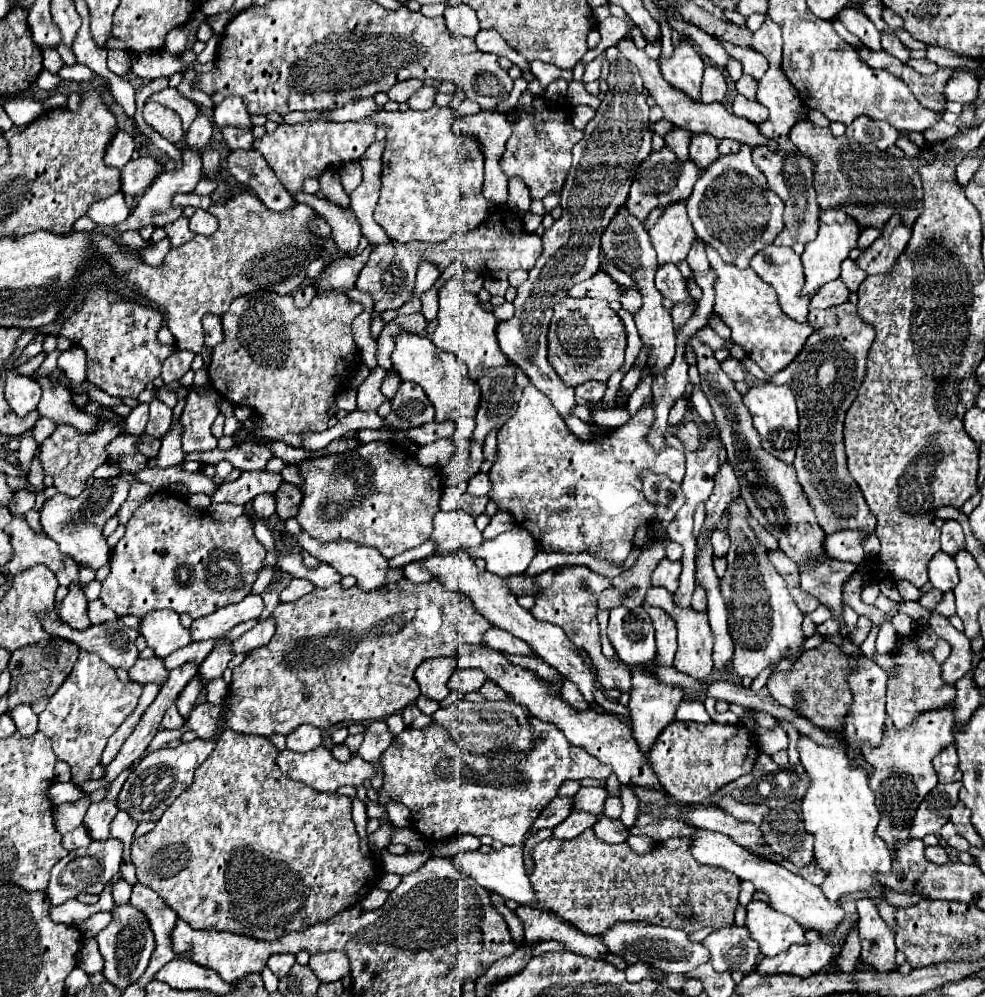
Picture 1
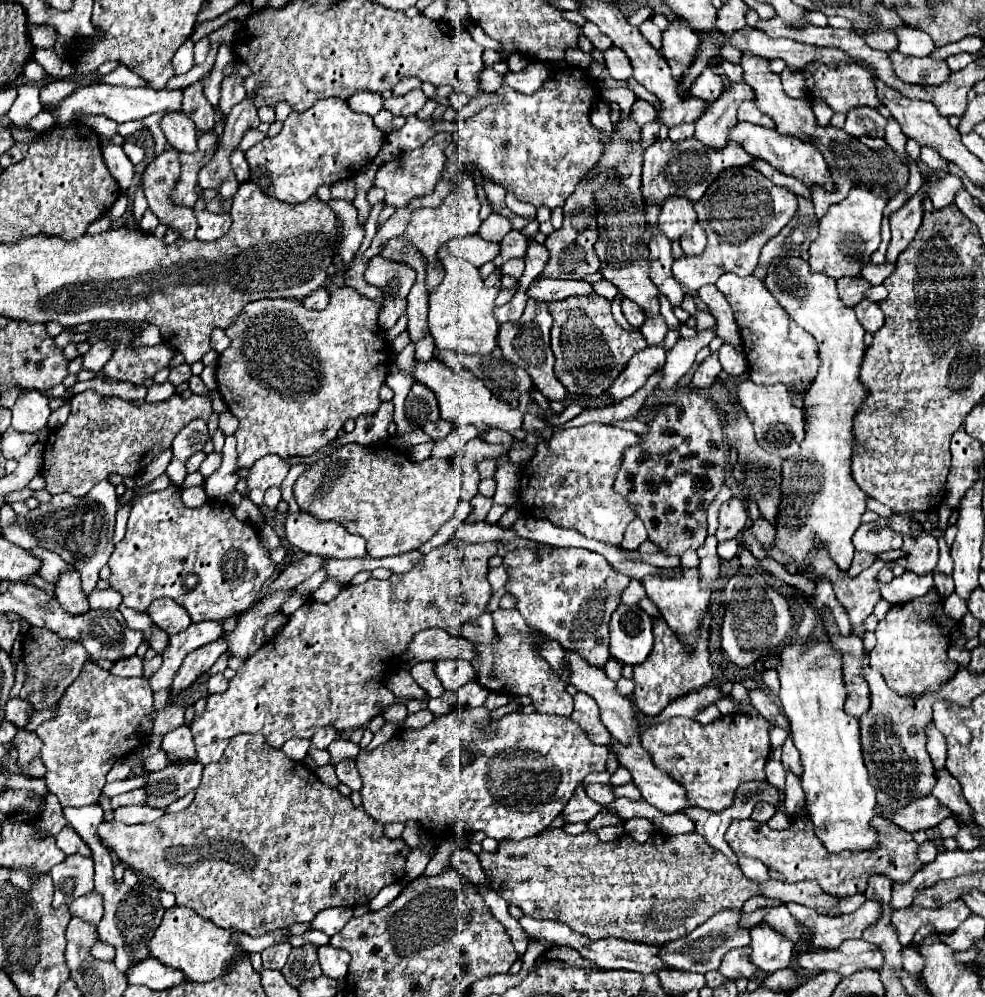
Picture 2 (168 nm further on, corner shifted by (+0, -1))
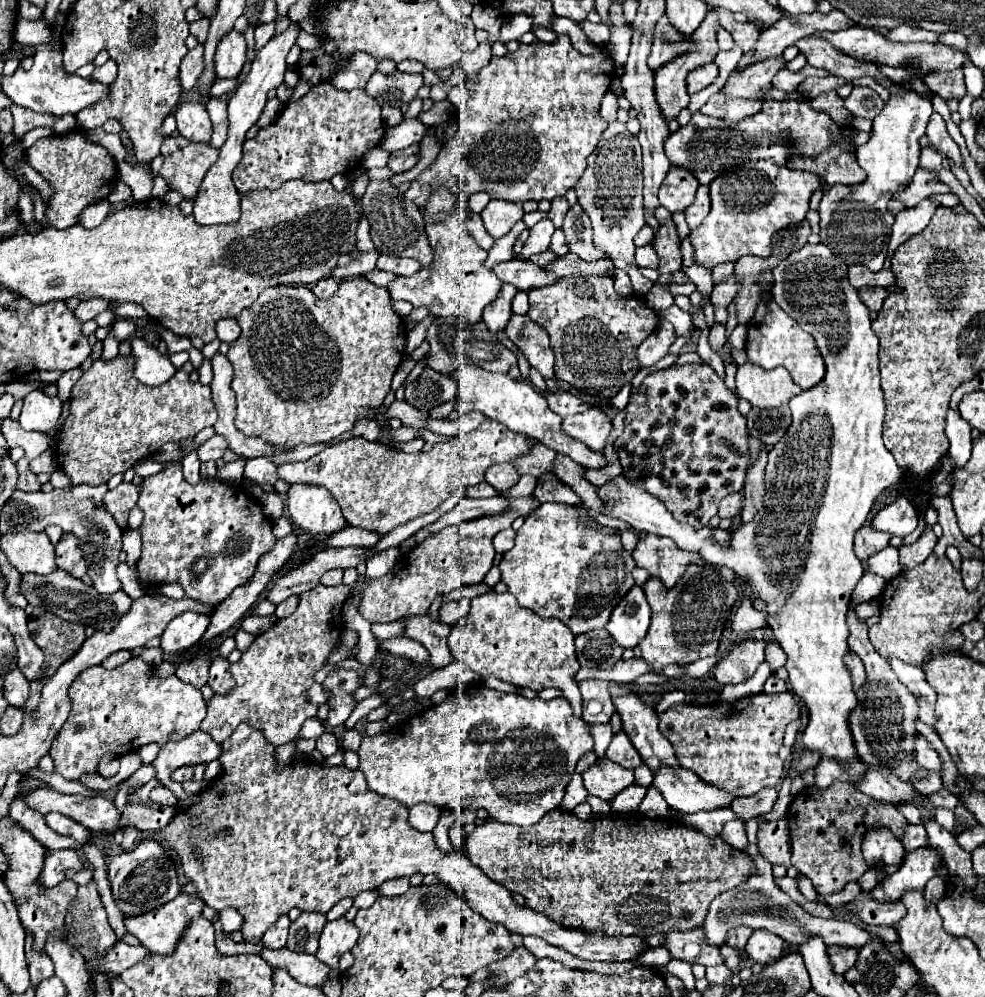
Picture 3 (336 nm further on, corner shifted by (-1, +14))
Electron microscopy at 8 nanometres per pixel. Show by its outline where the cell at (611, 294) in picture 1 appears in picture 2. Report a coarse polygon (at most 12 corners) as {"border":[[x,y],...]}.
{"border":[[534,280],[526,292],[540,302],[592,296],[586,280]]}

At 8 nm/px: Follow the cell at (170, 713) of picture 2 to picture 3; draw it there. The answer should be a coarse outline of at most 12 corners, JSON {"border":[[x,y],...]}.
{"border":[[141,657],[83,671],[49,755],[67,781],[105,753],[195,733],[195,685]]}

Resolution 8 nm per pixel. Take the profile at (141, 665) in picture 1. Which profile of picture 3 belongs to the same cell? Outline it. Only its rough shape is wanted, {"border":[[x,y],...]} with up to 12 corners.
{"border":[[129,651],[109,655],[101,665],[105,669],[123,665],[131,659]]}

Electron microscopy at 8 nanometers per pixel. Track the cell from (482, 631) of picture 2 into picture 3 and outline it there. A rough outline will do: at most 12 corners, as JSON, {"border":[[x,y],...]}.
{"border":[[469,599],[447,601],[439,609],[441,623],[457,623],[469,613]]}

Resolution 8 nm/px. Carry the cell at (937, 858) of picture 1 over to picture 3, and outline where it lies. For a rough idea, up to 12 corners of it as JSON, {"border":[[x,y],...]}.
{"border":[[907,825],[901,843],[905,851],[925,847],[923,825]]}

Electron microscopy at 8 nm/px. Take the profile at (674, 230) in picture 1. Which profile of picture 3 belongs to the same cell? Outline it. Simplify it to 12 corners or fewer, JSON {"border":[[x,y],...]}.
{"border":[[669,167],[659,203],[671,213],[695,201],[699,181],[689,169]]}

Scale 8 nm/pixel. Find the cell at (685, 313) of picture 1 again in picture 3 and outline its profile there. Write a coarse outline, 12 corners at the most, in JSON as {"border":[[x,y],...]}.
{"border":[[747,161],[711,185],[689,233],[703,267],[769,257],[825,183]]}

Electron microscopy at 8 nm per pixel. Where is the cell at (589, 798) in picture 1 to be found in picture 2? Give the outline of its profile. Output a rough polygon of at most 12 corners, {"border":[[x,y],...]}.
{"border":[[588,784],[594,802],[608,804],[616,798],[610,784]]}

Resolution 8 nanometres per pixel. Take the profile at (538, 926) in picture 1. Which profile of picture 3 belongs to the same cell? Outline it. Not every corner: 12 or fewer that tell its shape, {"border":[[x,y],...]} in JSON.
{"border":[[705,931],[667,933],[667,949],[675,959],[721,965],[717,945]]}

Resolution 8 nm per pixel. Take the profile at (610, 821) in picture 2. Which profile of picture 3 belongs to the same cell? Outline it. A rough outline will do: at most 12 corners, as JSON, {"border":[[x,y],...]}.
{"border":[[631,785],[611,801],[621,815],[639,811],[647,787]]}

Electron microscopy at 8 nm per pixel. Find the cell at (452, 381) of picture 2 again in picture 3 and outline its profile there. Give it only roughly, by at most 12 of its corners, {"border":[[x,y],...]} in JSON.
{"border":[[463,365],[459,411],[481,411],[587,469],[609,461],[561,429],[528,380]]}

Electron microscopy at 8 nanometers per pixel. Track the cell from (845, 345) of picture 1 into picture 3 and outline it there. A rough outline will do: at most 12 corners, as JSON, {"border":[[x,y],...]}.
{"border":[[883,287],[861,289],[861,301],[879,311],[889,295]]}

